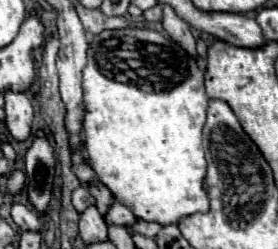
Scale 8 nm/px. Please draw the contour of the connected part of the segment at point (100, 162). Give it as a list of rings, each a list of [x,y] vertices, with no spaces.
[[[106,30],[90,42],[82,88],[86,108],[84,148],[98,180],[118,202],[136,218],[158,222],[160,226],[178,224],[184,216],[210,210],[210,198],[204,186],[206,158],[202,148],[208,96],[204,90],[204,70],[194,56],[158,30]]]

